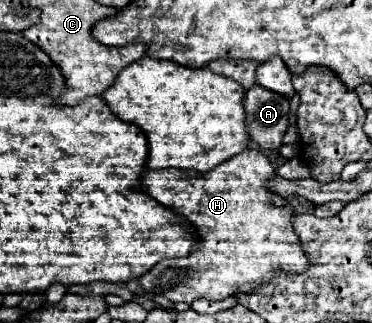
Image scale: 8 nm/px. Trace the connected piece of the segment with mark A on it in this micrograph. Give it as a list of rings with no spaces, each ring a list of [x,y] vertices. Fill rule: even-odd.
[[[255,84],[245,94],[245,112],[251,140],[263,150],[279,150],[289,126],[289,100]]]

